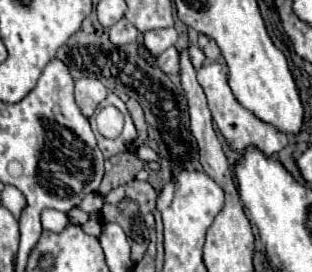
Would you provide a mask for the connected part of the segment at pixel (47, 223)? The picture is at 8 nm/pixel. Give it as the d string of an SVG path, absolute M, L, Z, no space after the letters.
M45 209L41 215L41 223L43 223L43 229L47 229L51 233L61 233L63 229L67 229L67 225L71 225L69 217L55 209Z

